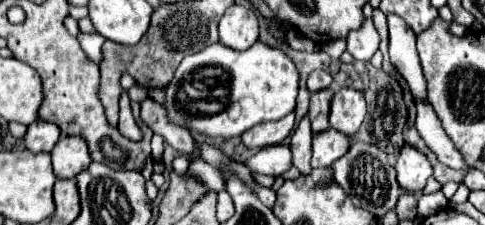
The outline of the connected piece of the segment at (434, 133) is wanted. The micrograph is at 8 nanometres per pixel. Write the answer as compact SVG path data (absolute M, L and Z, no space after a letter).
M414 98L414 104L416 104L416 110L418 110L416 130L420 132L422 140L428 144L428 148L436 154L438 162L442 162L442 164L446 164L454 170L468 168L466 162L462 160L462 156L456 152L450 138L446 136L442 122L438 120L432 104L426 102L426 100L416 100L416 98Z

